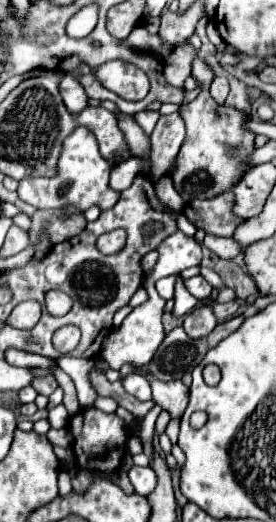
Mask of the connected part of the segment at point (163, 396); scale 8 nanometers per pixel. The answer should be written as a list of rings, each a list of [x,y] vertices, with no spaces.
[[[144,372],[144,376],[148,378],[148,382],[152,386],[152,396],[154,396],[152,400],[156,404],[160,404],[164,410],[168,410],[172,418],[180,418],[186,410],[186,404],[188,404],[188,388],[178,380],[176,382],[162,382],[148,372]]]

